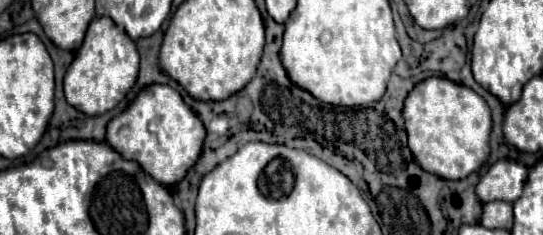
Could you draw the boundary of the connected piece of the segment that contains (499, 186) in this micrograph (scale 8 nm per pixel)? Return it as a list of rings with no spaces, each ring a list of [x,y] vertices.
[[[497,161],[491,165],[487,175],[477,185],[477,197],[483,203],[489,201],[507,201],[513,203],[521,197],[521,191],[525,187],[527,179],[527,167],[515,161]]]

